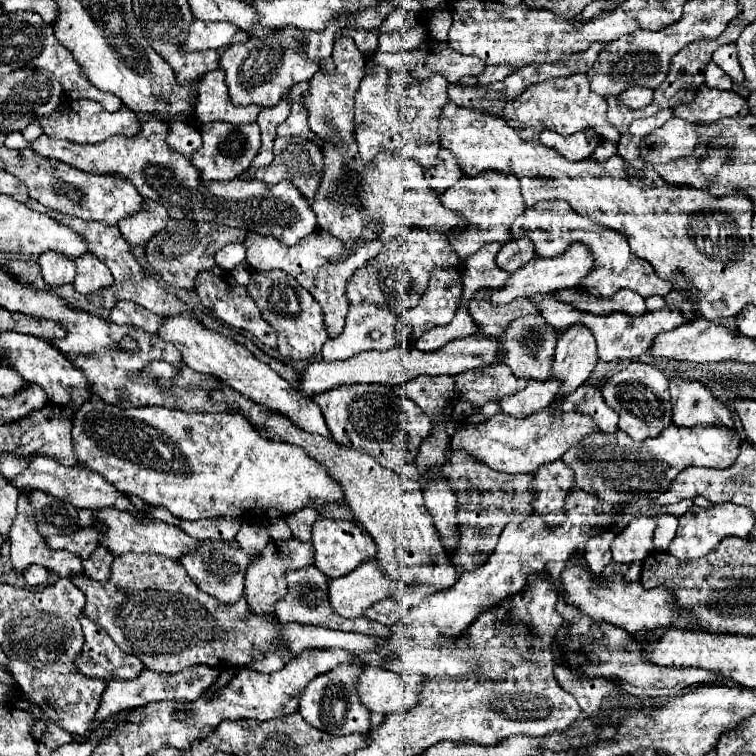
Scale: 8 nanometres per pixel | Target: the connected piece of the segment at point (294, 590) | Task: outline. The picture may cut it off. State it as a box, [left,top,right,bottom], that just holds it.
[276,567,390,637]

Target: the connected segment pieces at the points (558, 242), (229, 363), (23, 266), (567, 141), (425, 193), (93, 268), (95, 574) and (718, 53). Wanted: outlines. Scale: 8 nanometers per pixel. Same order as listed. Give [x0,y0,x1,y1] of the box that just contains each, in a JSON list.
[[510,201,670,297],[158,315,332,439],[6,261,52,289],[540,131,600,161],[304,37,472,241],[74,255,114,295],[82,547,112,581],[712,45,744,87]]

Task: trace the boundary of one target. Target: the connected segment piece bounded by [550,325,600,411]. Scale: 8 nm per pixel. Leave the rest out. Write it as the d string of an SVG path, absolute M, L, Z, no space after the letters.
M574 325L562 337L558 337L558 345L554 351L554 363L550 371L550 379L560 381L560 391L556 393L554 405L550 409L560 411L560 399L574 393L580 385L586 383L594 365L598 363L596 341L588 327Z

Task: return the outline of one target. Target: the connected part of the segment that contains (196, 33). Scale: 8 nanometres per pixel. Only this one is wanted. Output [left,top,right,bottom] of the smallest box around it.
[182,21,234,51]

